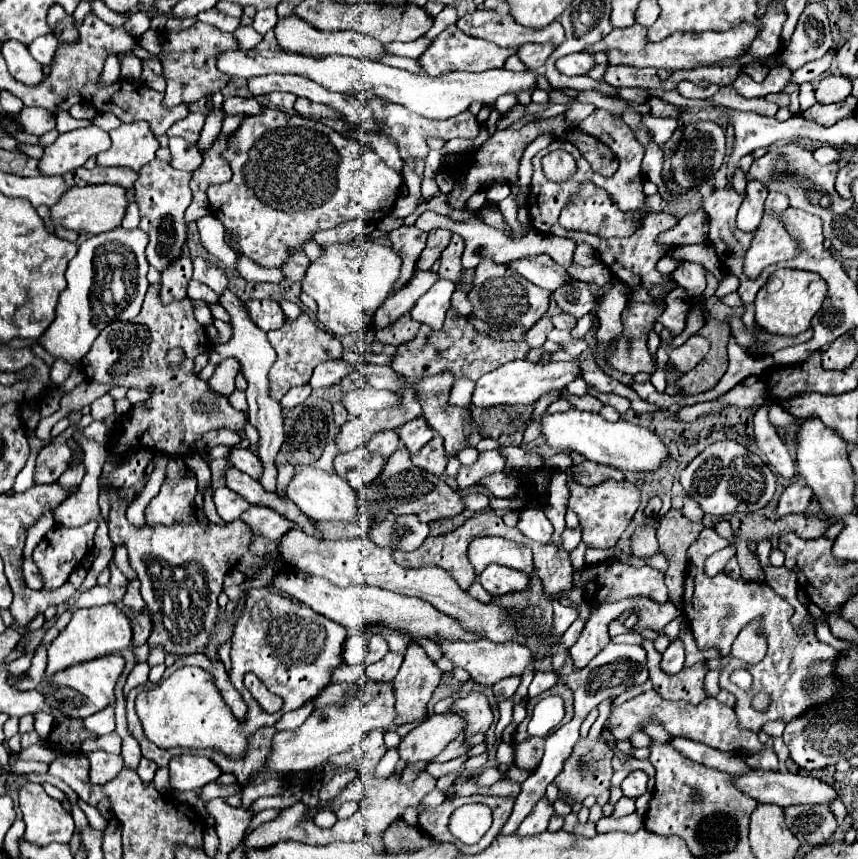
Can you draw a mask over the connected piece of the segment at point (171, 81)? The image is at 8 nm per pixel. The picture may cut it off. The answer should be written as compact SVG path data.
M196 22L192 28L184 30L184 32L160 32L160 36L164 38L164 50L170 52L170 56L162 62L164 66L164 76L168 82L166 88L166 106L176 106L180 102L192 104L196 100L200 100L202 96L214 94L216 90L222 90L226 86L226 82L230 80L226 74L220 74L220 70L216 70L216 54L220 50L228 50L228 48L238 48L236 40L232 38L230 32L222 32L212 24L204 24L204 22Z

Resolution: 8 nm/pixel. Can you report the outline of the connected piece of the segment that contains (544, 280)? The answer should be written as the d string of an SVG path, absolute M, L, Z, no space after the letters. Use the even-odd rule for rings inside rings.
M548 254L512 260L506 266L510 266L520 276L524 276L526 280L530 280L536 286L546 288L546 290L554 290L556 286L562 286L570 280L570 276L564 274L564 268L560 264L556 264Z

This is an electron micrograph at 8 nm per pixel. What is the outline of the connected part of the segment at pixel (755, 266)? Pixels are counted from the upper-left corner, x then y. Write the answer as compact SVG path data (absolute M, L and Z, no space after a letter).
M770 192L764 206L764 218L754 230L754 238L744 256L744 274L756 280L764 268L784 260L792 260L800 254L800 244L788 232L782 222L782 214L788 208L788 198L778 192Z

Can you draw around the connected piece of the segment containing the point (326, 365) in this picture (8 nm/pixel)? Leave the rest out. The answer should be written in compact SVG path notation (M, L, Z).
M344 360L322 362L322 364L316 366L316 370L312 372L310 386L312 386L312 388L324 388L324 386L338 384L348 372L350 372L350 366L344 364Z

